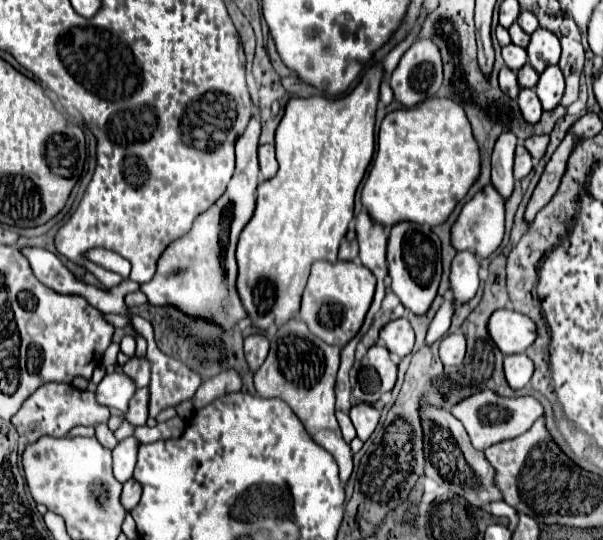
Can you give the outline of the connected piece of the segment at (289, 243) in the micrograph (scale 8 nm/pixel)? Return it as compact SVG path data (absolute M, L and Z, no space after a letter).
M371 66L347 96L309 96L287 100L283 118L275 130L279 170L273 178L259 184L255 214L243 228L237 244L237 290L249 318L259 330L267 330L271 324L283 326L299 310L301 294L313 262L337 260L339 244L353 218L357 186L361 184L375 154L375 108L379 102L381 80L383 68Z

